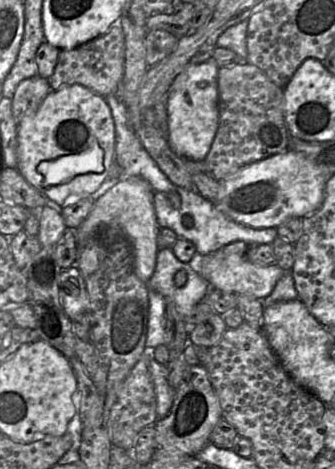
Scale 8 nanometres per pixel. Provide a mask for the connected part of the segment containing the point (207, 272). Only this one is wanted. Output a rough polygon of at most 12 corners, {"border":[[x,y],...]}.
{"border":[[222,248],[188,263],[213,288],[257,299],[285,273]]}

